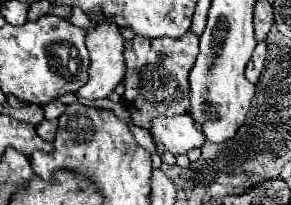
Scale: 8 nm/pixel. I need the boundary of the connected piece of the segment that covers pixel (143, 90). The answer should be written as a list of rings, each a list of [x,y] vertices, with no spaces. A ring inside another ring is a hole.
[[[187,32],[181,40],[177,38],[161,38],[161,40],[145,40],[135,36],[125,42],[125,106],[131,110],[133,122],[141,128],[149,128],[149,122],[159,114],[185,114],[189,110],[189,70],[195,64],[199,50],[199,38],[193,32]]]

